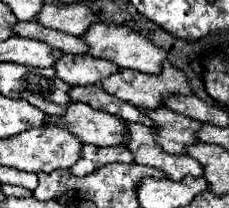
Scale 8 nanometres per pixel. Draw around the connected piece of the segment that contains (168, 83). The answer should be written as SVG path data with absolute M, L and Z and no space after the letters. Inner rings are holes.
M163 62L161 74L141 74L137 70L119 70L101 82L101 86L121 100L133 102L137 108L161 108L163 98L175 94L191 94L187 76Z

